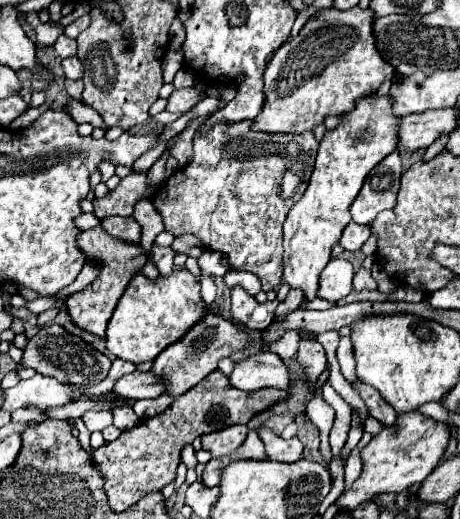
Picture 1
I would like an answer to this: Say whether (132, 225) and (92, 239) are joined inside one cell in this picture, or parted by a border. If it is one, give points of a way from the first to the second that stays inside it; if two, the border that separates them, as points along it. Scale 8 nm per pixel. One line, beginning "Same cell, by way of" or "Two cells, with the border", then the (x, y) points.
Two cells, with the border (100, 225), (101, 230), (105, 232), (107, 236), (112, 236), (114, 239), (125, 241), (127, 244), (140, 244)

